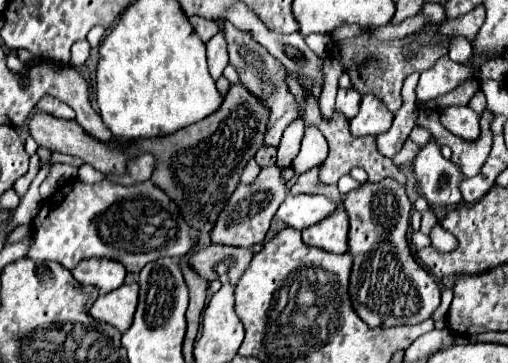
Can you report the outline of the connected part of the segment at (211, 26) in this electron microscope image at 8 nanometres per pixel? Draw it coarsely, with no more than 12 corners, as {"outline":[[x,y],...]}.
{"outline":[[191,16],[189,22],[203,42],[219,32],[215,20]]}

